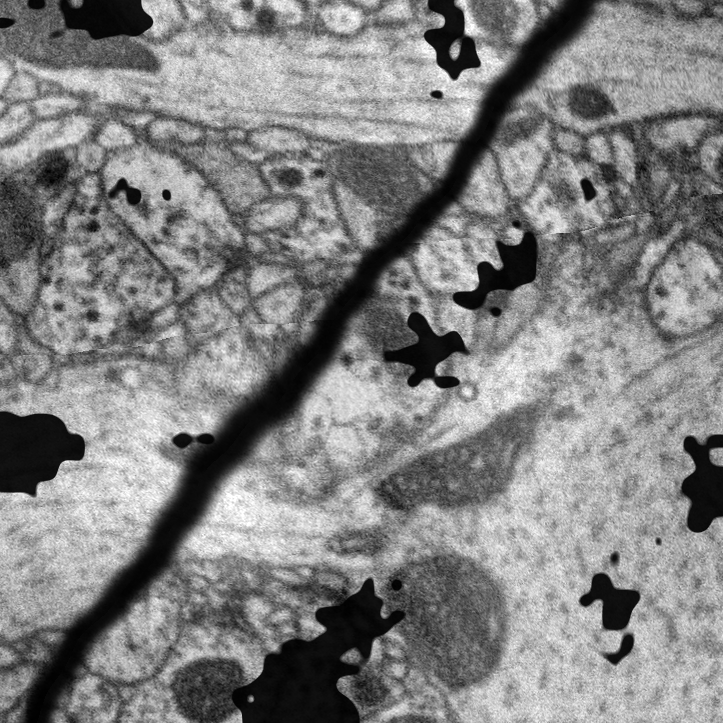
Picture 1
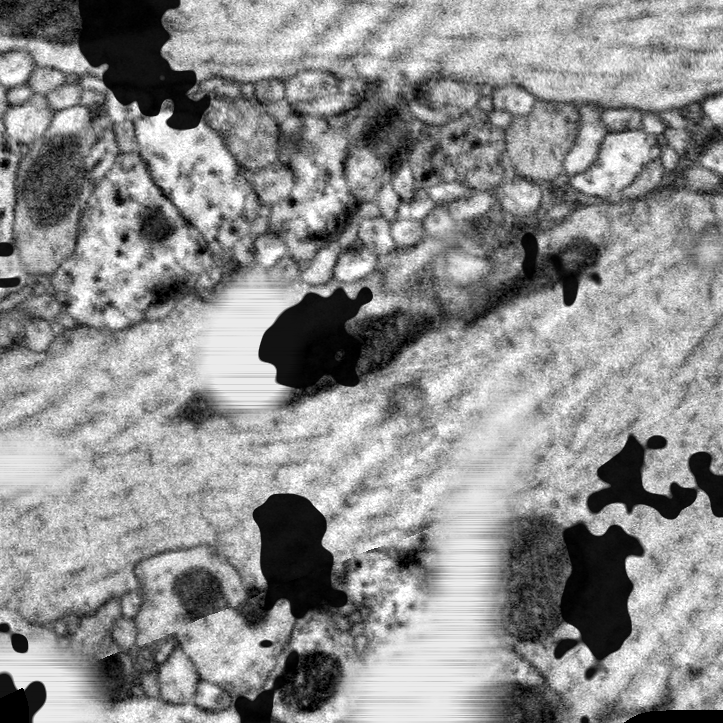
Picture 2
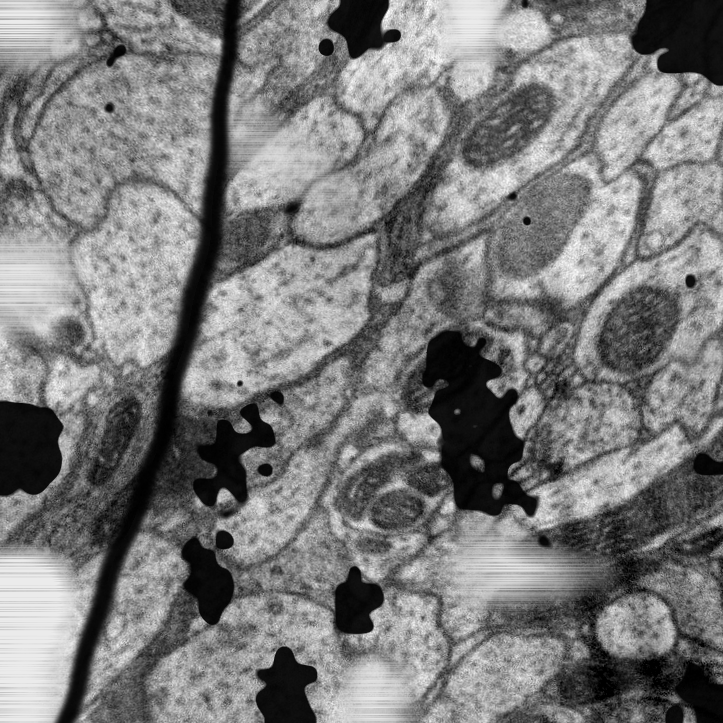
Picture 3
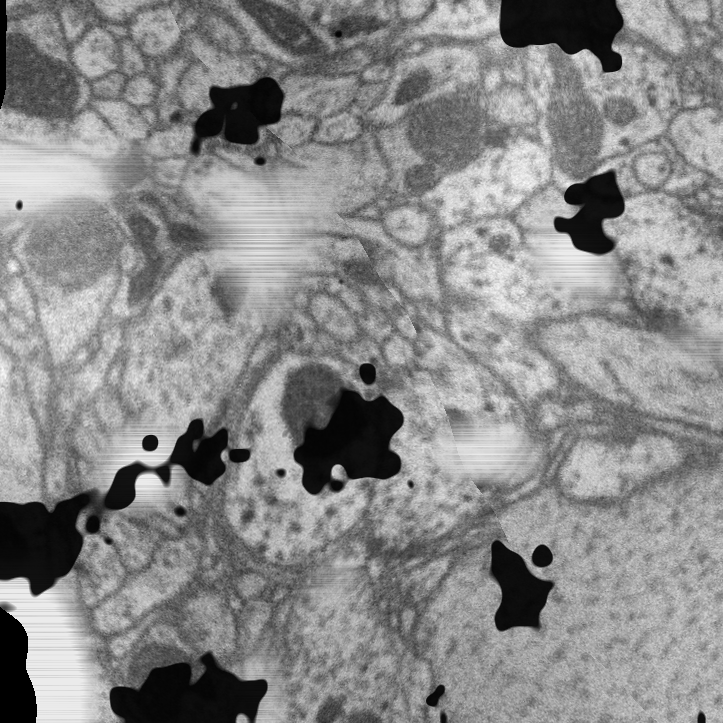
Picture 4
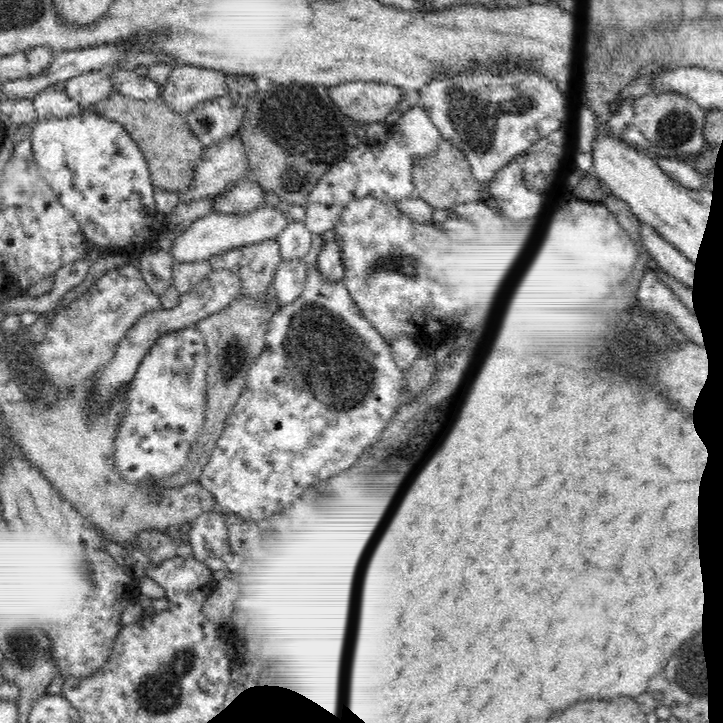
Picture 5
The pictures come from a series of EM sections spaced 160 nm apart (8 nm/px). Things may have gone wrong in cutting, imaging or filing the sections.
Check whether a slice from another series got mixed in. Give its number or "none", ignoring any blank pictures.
3

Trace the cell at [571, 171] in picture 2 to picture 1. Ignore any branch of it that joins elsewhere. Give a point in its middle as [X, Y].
[519, 140]

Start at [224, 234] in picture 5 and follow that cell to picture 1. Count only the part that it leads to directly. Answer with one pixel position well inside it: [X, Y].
[264, 275]

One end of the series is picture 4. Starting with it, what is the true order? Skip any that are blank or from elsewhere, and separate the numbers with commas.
4, 5, 1, 2

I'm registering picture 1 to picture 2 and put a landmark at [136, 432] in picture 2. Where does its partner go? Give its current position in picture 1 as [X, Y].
[140, 464]

